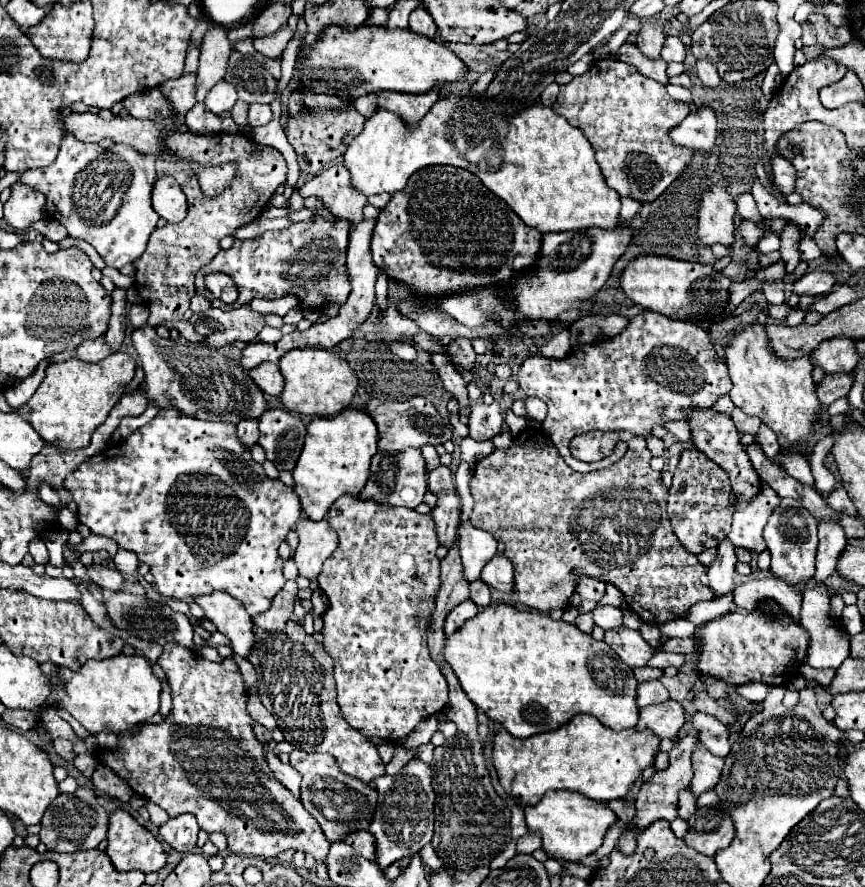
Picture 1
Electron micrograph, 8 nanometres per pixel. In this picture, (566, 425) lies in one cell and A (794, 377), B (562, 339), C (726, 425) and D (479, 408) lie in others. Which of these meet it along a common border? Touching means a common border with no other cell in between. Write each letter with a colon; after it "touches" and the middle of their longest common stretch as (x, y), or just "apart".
A: touches (728, 375)
B: touches (554, 358)
C: touches (697, 409)
D: apart

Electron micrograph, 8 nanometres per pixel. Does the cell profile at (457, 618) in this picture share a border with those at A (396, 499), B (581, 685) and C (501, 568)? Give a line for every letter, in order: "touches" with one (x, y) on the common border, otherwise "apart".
A: apart
B: touches (464, 624)
C: apart

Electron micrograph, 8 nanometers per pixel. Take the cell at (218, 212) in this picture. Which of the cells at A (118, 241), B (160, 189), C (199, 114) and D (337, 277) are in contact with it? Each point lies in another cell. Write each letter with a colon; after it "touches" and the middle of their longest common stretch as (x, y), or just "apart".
A: touches (146, 247)
B: touches (183, 192)
C: touches (202, 134)
D: touches (200, 268)

